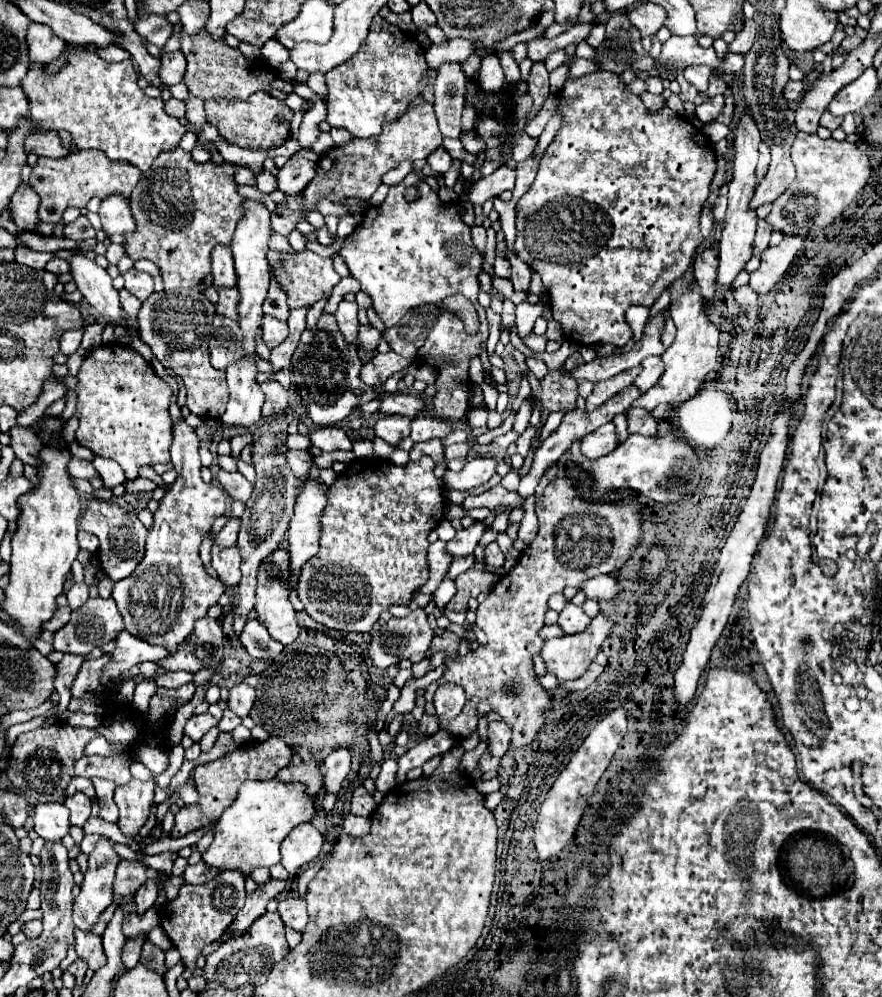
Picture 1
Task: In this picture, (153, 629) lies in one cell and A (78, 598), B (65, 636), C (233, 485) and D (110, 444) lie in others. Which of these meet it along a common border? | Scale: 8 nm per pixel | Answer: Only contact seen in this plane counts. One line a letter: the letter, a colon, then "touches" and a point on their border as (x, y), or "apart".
A: apart
B: touches (119, 611)
C: touches (221, 487)
D: touches (171, 441)

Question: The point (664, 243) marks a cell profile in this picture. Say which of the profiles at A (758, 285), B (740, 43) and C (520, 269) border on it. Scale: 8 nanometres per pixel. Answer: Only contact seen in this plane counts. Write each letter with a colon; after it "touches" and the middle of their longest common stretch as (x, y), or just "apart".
A: apart
B: apart
C: touches (522, 260)

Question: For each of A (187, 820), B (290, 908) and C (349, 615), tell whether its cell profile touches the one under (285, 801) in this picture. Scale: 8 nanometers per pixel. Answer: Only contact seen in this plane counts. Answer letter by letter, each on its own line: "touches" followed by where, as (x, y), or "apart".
A: touches (239, 789)
B: apart
C: apart

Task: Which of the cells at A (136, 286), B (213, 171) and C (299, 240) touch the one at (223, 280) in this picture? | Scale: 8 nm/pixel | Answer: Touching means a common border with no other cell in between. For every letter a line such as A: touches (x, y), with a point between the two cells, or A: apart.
A: apart
B: touches (212, 250)
C: apart

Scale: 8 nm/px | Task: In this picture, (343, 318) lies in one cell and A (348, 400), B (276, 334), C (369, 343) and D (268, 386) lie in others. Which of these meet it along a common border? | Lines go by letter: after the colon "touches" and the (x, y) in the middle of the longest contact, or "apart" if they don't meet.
A: touches (342, 330)
B: apart
C: touches (356, 333)
D: apart

